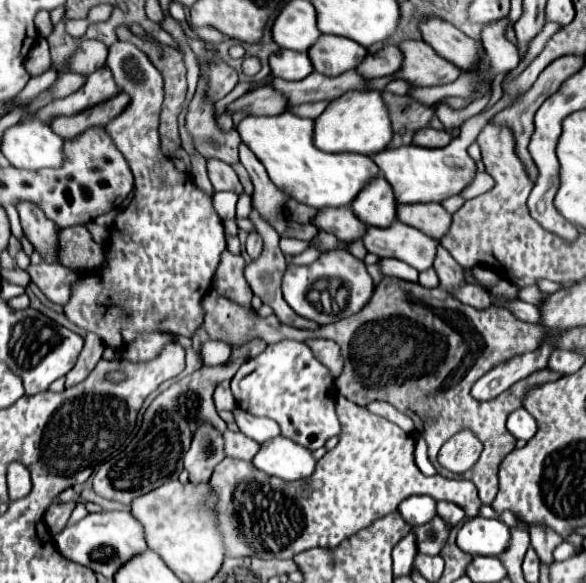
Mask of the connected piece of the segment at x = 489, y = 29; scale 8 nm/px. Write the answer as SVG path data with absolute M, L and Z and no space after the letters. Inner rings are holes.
M497 20L491 24L485 24L481 30L481 42L485 46L485 50L489 52L491 58L491 74L497 76L501 72L509 72L519 64L519 54L517 48L507 40L507 26L509 20Z

